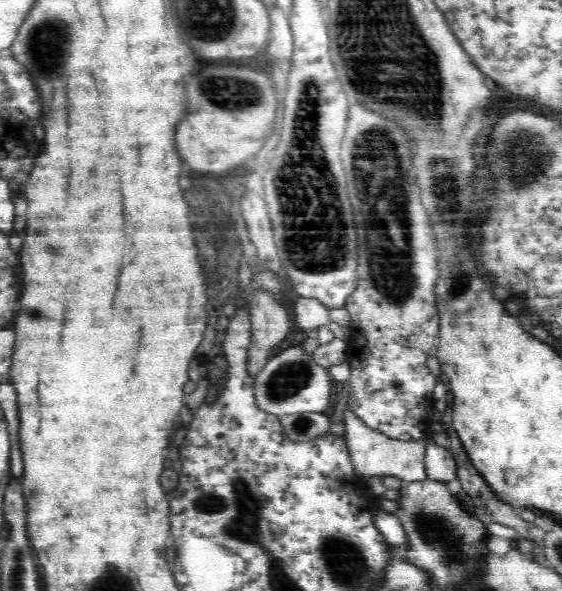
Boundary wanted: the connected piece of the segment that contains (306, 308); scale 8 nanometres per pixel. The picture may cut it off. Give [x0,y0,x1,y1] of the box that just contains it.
[292,297,330,336]

